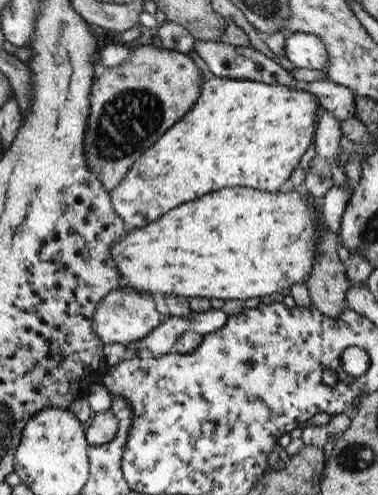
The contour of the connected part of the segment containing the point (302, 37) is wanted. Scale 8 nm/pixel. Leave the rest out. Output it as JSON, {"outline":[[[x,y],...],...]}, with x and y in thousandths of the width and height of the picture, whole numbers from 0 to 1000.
{"outline":[[[762,67],[751,87],[751,109],[780,135],[812,141],[857,141],[873,127],[852,81],[831,69]]]}

